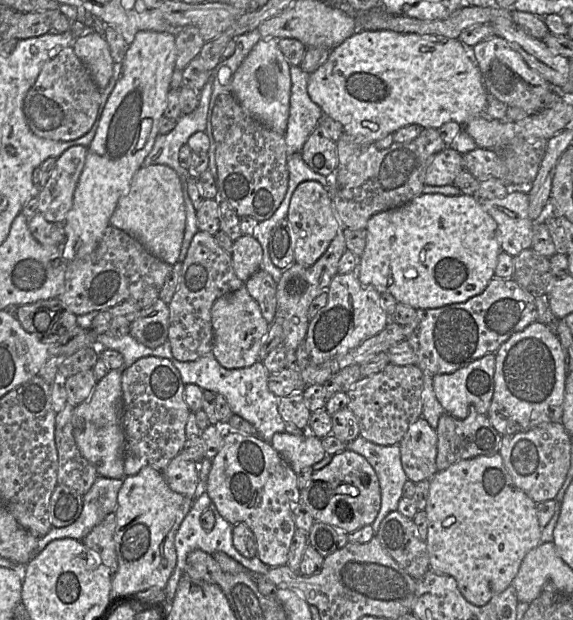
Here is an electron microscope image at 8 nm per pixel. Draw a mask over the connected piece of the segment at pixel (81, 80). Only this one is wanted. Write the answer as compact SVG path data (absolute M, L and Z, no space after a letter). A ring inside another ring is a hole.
M70 46L43 65L24 98L23 112L30 130L36 136L54 141L71 141L90 131L96 120L100 101L101 90Z

